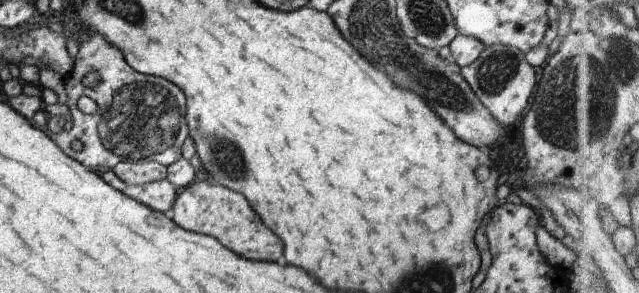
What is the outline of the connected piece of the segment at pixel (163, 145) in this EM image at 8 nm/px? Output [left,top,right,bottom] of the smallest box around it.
[52,33,188,172]

